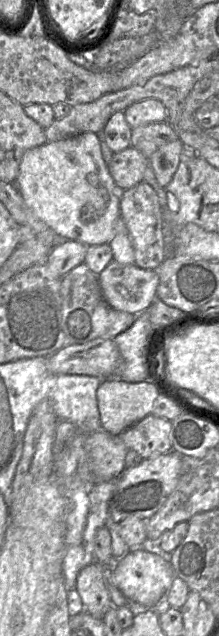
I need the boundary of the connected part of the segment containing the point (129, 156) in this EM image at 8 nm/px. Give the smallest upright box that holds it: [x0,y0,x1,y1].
[109,147,150,191]

